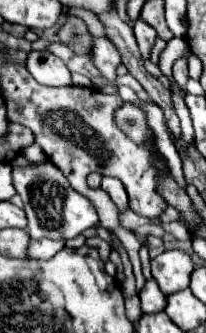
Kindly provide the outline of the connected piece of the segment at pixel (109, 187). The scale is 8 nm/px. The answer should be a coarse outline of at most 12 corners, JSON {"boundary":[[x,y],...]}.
{"boundary":[[102,176],[100,186],[118,212],[128,208],[126,188],[118,178]]}

